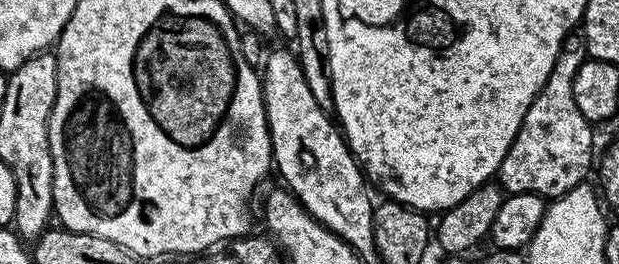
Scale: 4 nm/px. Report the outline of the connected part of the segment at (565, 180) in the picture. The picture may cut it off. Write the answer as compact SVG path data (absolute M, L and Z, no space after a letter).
M571 33L562 43L560 53L552 65L552 73L548 73L548 81L536 93L528 113L524 113L524 121L514 138L514 144L508 149L501 167L496 172L497 182L502 184L503 191L515 195L516 193L536 193L547 201L558 199L564 193L568 193L578 183L587 178L590 171L590 158L594 155L594 131L595 128L580 113L576 106L576 93L572 93L572 85L576 81L576 73L580 65L586 62L586 40L581 34Z

